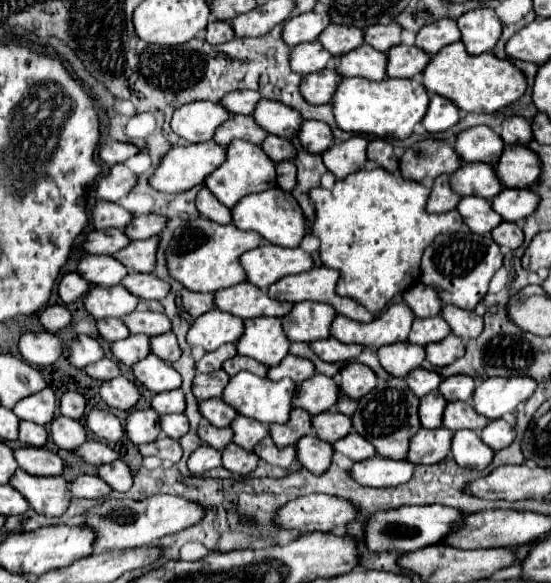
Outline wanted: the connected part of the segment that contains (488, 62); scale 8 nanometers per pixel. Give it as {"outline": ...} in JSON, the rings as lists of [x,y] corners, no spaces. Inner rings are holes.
{"outline":[[[462,42],[444,46],[426,66],[422,84],[430,94],[450,98],[464,112],[498,112],[518,100],[526,92],[526,74],[510,60],[498,58],[494,52],[470,56]]]}

